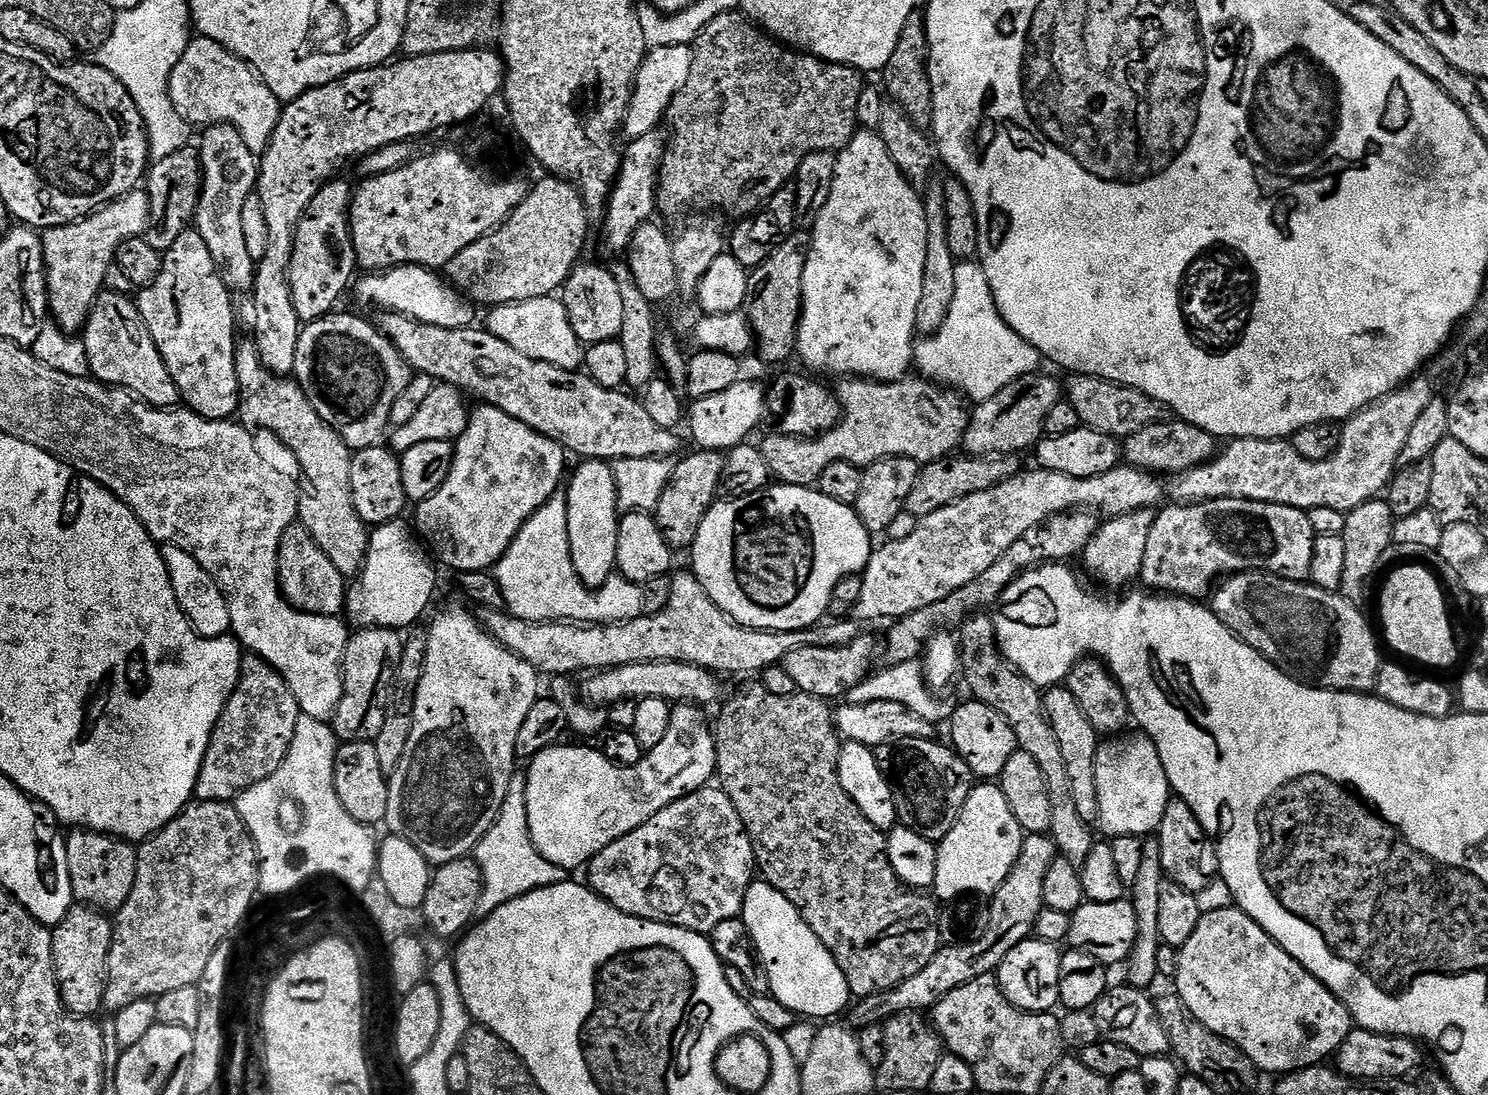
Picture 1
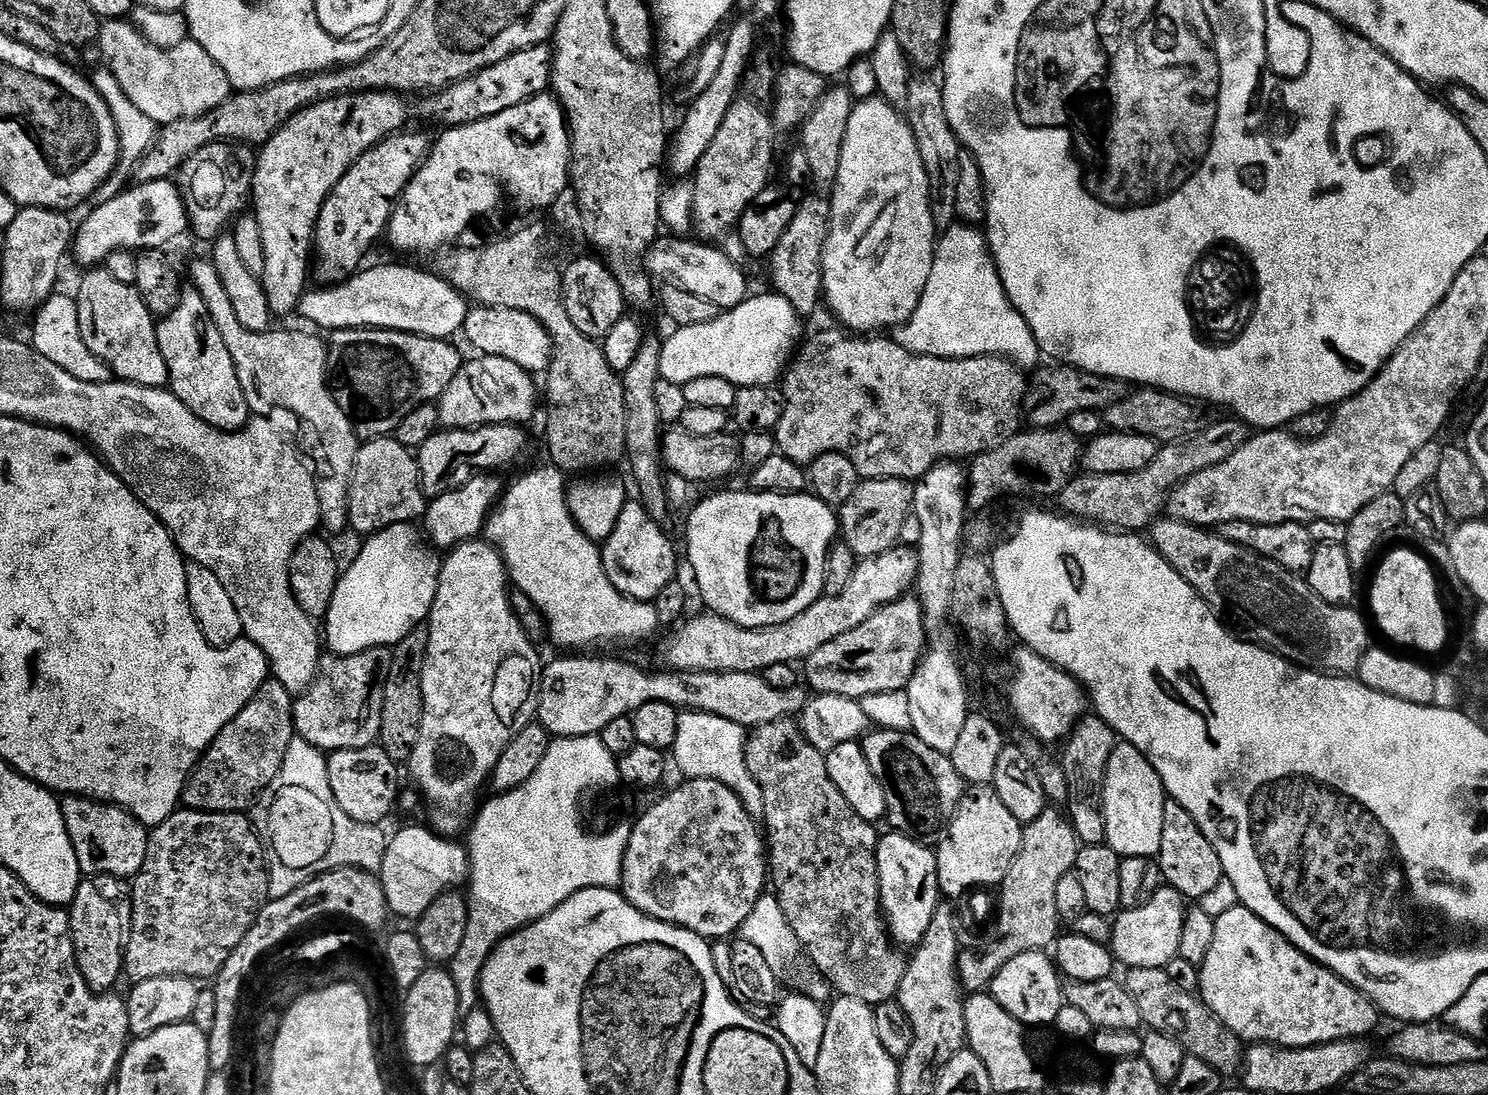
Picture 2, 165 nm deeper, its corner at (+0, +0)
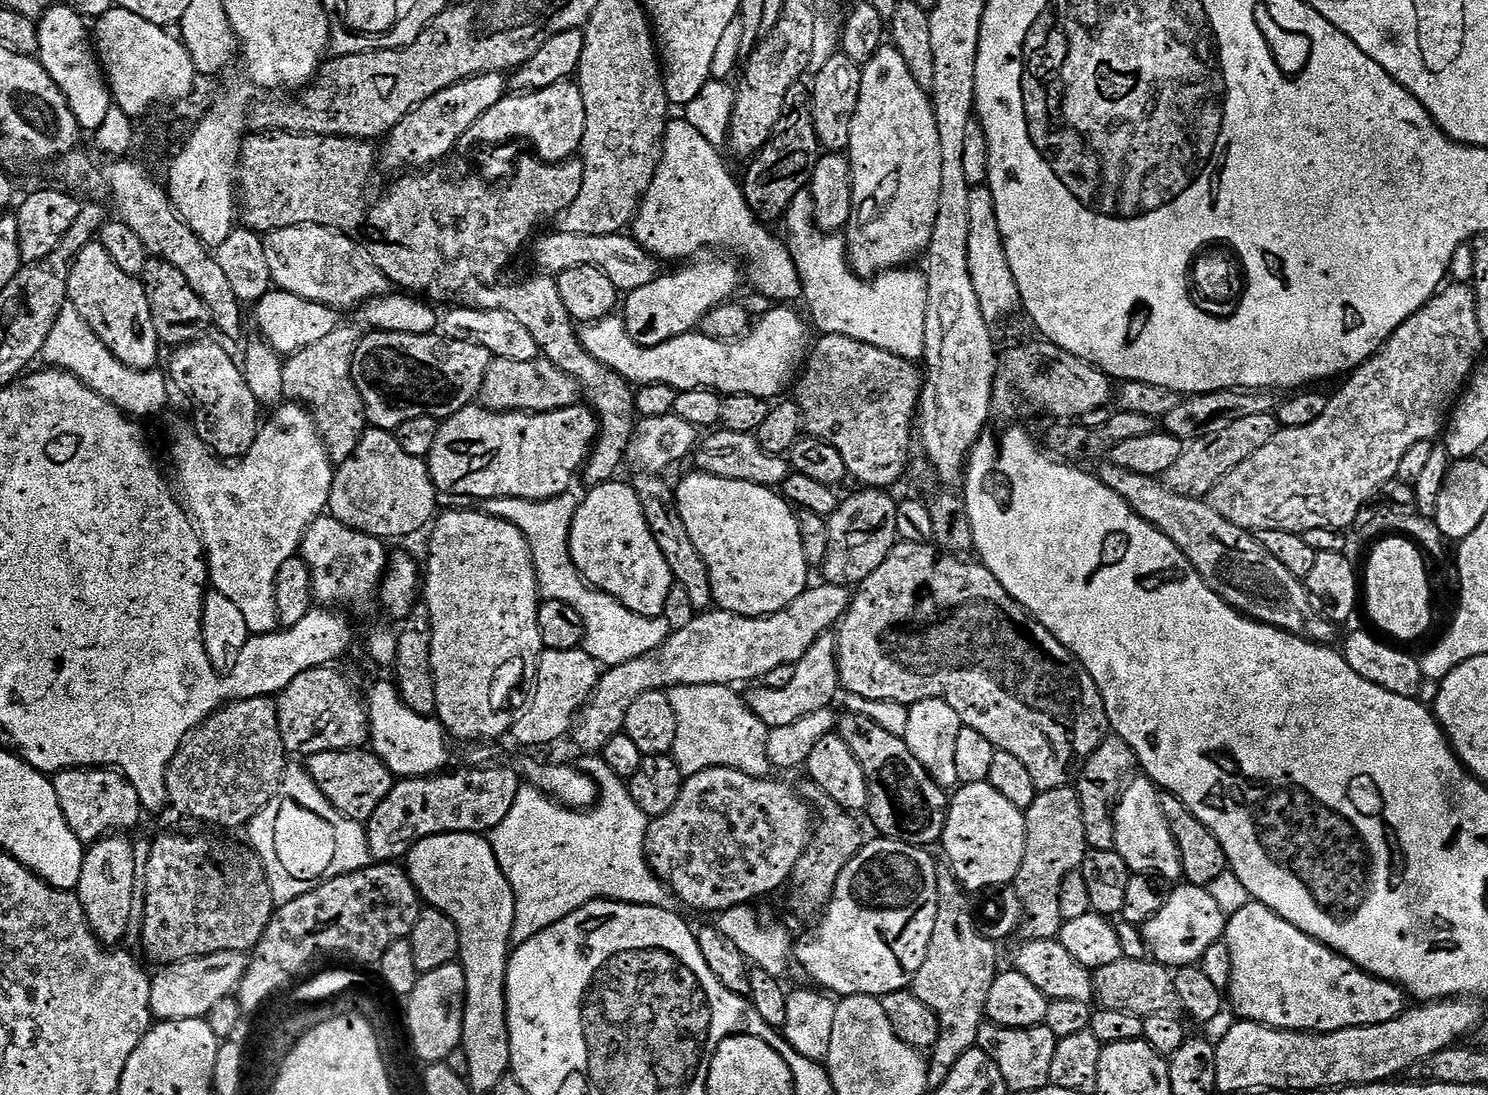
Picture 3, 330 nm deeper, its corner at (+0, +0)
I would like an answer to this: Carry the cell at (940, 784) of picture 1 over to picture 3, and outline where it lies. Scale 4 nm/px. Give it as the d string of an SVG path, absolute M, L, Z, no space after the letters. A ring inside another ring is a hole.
M845 711L838 720L838 734L850 746L854 758L862 766L868 783L866 816L872 819L881 837L901 840L917 846L939 845L944 839L944 827L948 817L949 793L914 758L910 746L902 736L882 730L878 722L866 718L866 714Z

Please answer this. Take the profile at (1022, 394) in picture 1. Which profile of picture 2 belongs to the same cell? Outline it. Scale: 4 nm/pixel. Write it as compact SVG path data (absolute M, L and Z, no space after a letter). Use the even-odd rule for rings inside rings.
M1052 366L1045 372L1037 371L1031 377L1028 395L1024 398L1023 411L1032 428L1055 428L1063 425L1074 414L1074 410L1094 410L1103 413L1114 402L1122 402L1130 391L1126 380L1111 380L1108 376L1099 376L1082 372L1078 368Z

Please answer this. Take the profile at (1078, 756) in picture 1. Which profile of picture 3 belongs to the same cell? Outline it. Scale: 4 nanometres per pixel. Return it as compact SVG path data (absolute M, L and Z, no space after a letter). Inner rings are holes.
M1110 734L1098 746L1098 750L1094 750L1094 754L1090 754L1090 758L1084 761L1078 772L1078 779L1075 781L1074 787L1080 805L1082 806L1082 822L1086 829L1086 842L1091 850L1113 850L1115 849L1115 818L1113 811L1117 805L1117 800L1121 796L1121 791L1137 771L1136 755L1134 750L1130 750L1130 746L1120 736Z

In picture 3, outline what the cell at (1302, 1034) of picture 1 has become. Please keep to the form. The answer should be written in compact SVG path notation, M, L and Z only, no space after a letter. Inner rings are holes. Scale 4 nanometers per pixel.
M1249 902L1228 917L1223 940L1230 946L1232 964L1226 996L1240 1020L1285 1028L1287 1032L1337 1032L1378 1026L1406 1011L1403 988L1363 972L1265 904Z

